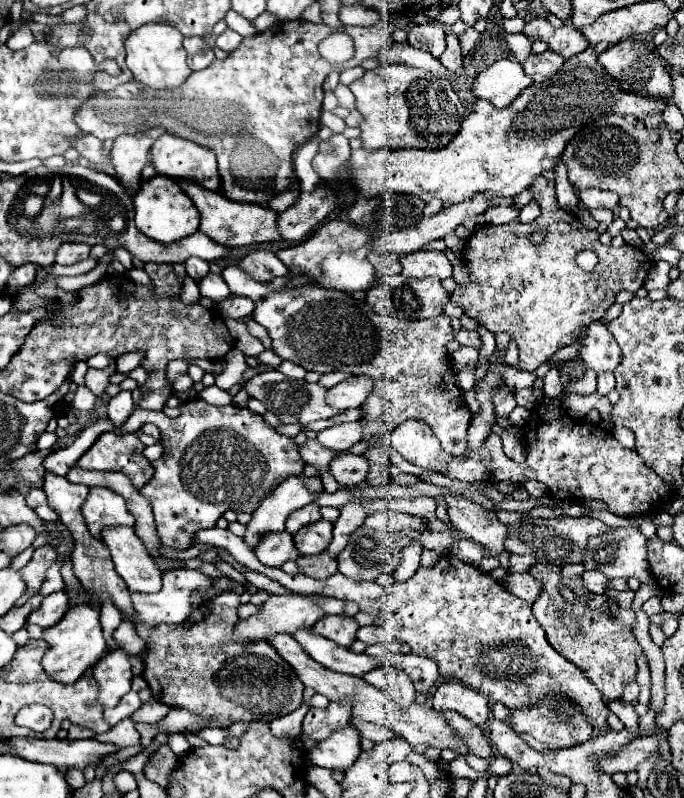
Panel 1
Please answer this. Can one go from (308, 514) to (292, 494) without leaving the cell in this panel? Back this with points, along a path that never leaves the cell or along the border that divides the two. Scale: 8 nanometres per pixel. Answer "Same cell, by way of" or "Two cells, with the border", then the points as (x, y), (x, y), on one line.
Two cells, with the border (285, 531), (285, 523), (288, 516), (292, 515), (292, 512), (311, 503), (316, 503)

